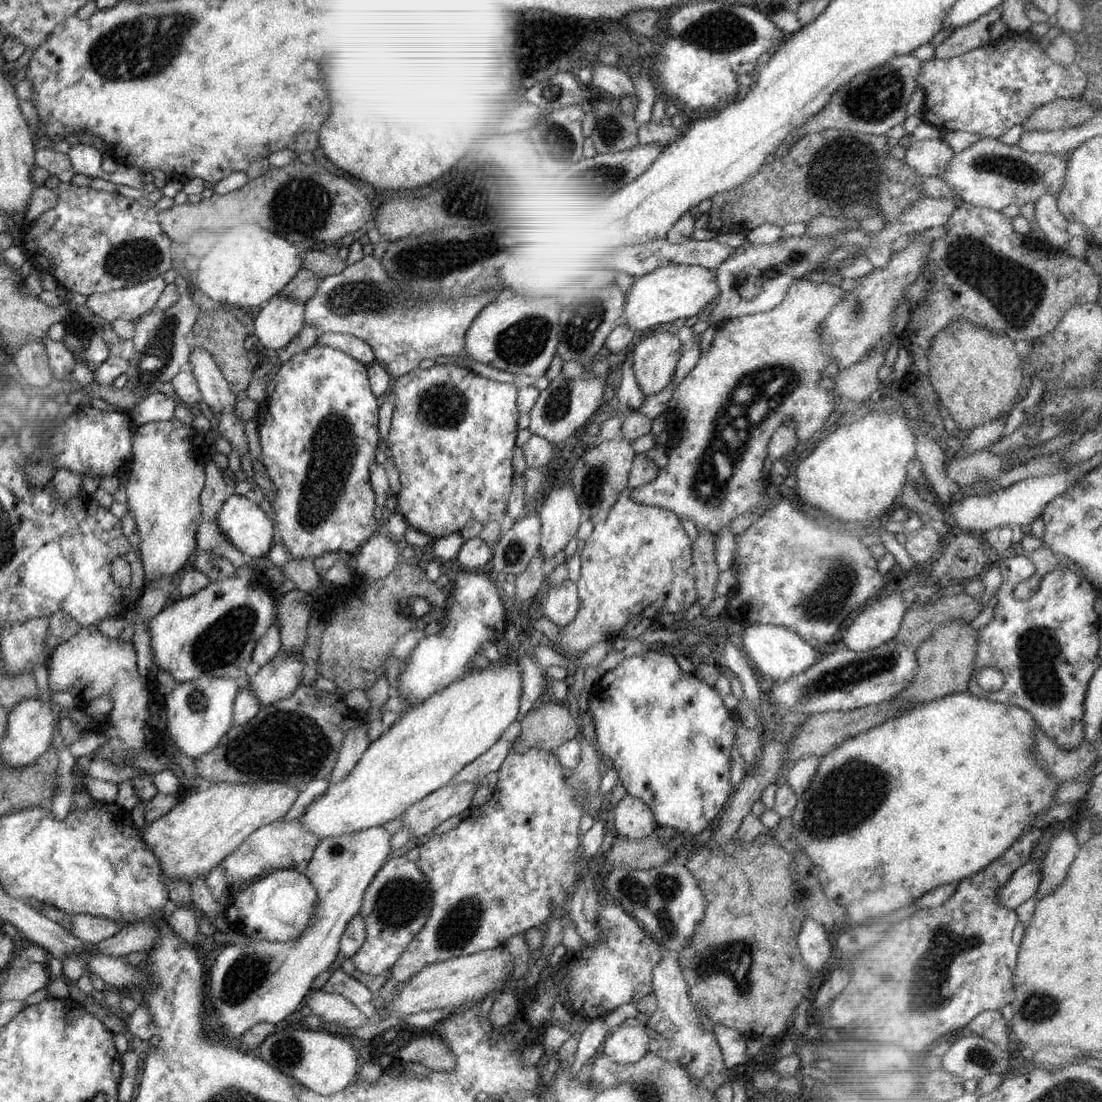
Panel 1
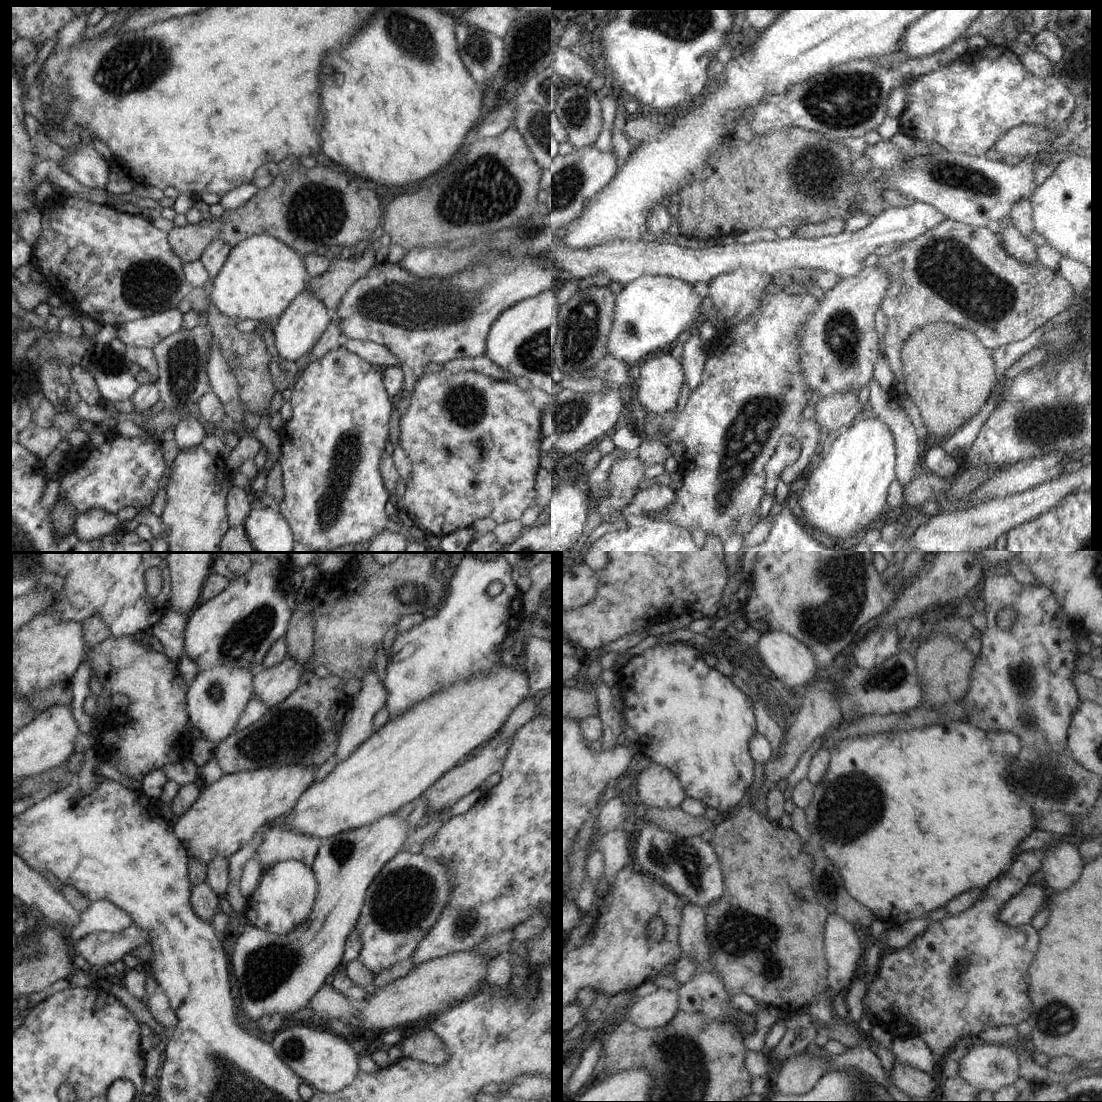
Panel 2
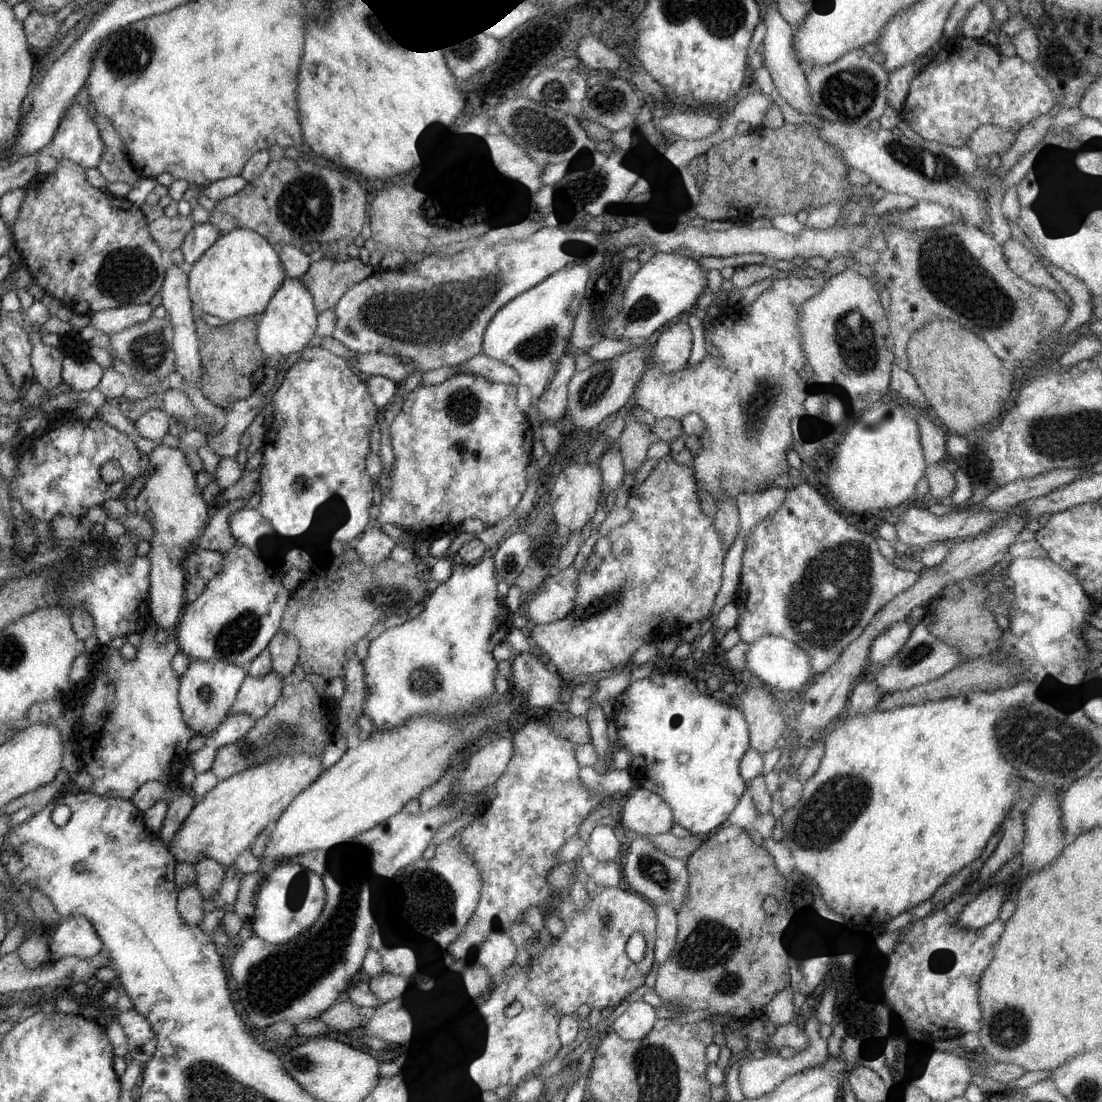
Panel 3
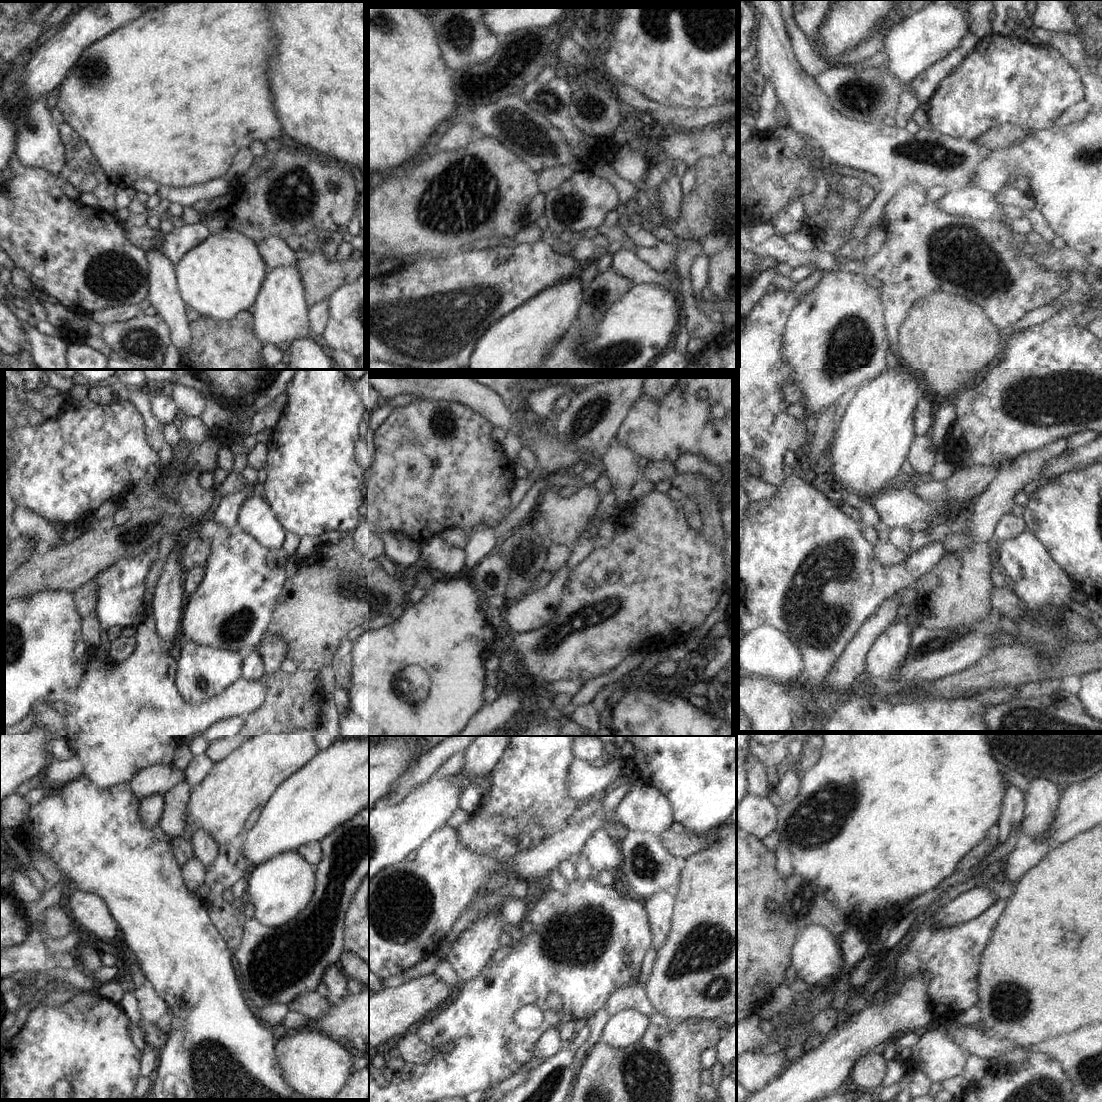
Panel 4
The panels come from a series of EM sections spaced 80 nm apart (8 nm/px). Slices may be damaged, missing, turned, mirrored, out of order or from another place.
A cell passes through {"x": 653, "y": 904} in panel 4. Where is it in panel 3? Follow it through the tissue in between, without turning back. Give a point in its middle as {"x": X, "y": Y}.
{"x": 666, "y": 932}

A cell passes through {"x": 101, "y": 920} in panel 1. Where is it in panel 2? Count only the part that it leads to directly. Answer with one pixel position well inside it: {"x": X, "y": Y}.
{"x": 103, "y": 916}

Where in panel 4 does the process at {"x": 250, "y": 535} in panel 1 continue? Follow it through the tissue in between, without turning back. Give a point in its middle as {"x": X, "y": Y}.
{"x": 256, "y": 517}

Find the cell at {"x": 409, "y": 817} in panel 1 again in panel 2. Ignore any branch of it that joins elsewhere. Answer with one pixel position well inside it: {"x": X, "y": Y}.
{"x": 462, "y": 780}

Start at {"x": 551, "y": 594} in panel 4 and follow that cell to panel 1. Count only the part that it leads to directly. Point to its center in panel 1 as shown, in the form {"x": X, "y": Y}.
{"x": 563, "y": 604}

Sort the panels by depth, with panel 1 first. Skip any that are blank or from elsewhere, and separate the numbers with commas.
1, 2, 3, 4

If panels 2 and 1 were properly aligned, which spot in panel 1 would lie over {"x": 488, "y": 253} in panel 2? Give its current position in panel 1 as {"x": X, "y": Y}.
{"x": 478, "y": 251}

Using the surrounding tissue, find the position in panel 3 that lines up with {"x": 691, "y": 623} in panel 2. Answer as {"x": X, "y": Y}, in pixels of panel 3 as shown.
{"x": 682, "y": 640}

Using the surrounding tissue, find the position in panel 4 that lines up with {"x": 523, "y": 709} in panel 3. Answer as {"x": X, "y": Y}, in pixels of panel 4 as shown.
{"x": 509, "y": 712}

